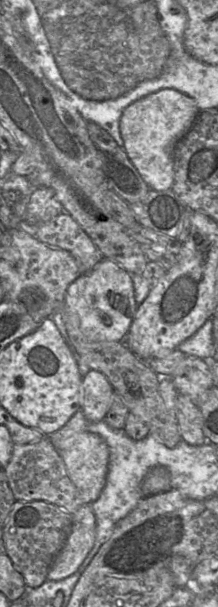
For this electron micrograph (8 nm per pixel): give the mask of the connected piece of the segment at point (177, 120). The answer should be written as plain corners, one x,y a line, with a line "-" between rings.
171,88
151,93
124,109
120,118
123,148
150,189
171,189
175,146
191,128
200,111
193,98

